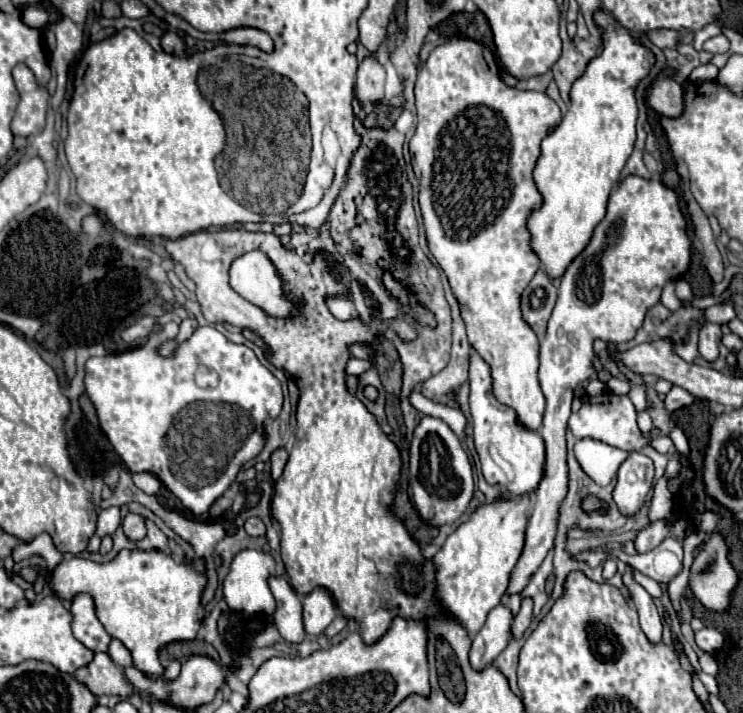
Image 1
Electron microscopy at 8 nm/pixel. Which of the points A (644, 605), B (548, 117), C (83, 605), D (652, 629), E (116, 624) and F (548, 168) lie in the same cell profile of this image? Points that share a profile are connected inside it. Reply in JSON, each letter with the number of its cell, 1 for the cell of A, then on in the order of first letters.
{"A":1,"B":2,"C":3,"D":1,"E":4,"F":5}

